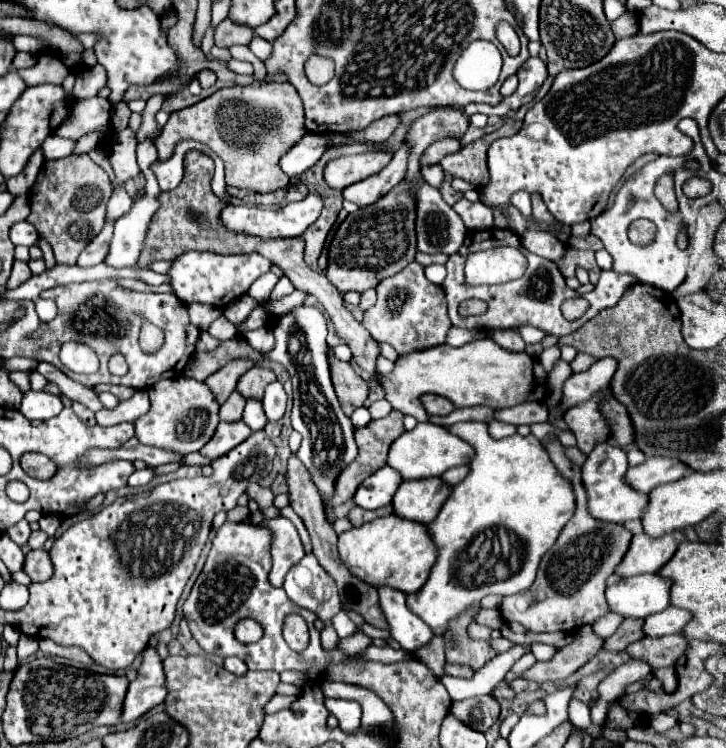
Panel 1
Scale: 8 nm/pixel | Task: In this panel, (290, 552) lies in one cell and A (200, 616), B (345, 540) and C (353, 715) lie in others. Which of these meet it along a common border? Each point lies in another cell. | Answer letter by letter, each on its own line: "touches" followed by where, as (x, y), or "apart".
A: touches (270, 556)
B: apart
C: apart

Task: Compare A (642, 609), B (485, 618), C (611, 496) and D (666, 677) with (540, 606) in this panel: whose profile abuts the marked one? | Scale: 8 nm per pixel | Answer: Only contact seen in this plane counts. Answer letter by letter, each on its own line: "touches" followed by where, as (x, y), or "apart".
A: touches (605, 599)
B: touches (501, 615)
C: touches (586, 504)
D: apart

